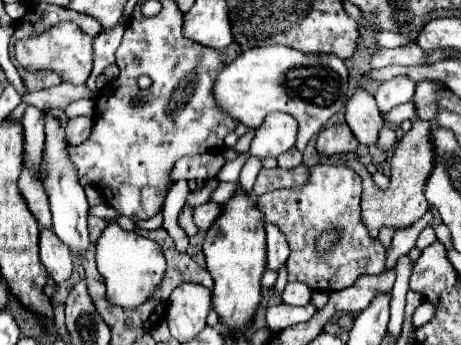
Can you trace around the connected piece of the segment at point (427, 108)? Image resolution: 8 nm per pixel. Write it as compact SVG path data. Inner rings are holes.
M418 82L416 84L416 92L414 92L414 106L416 106L416 114L420 120L430 120L436 116L436 92L438 88L442 88L442 84L436 82Z

